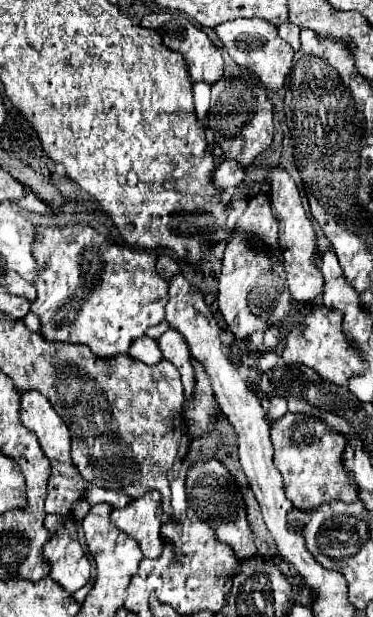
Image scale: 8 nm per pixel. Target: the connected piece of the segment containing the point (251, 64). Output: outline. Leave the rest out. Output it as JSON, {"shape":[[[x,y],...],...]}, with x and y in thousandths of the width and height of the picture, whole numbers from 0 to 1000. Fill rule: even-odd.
{"shape":[[[627,31],[627,34],[606,34],[584,41],[574,50],[584,63],[595,66],[601,79],[611,83],[611,89],[633,99],[633,105],[660,109],[676,118],[686,118],[718,147],[740,151],[756,144],[756,135],[783,109],[788,79],[745,60],[745,50],[735,41],[702,31]]]}

